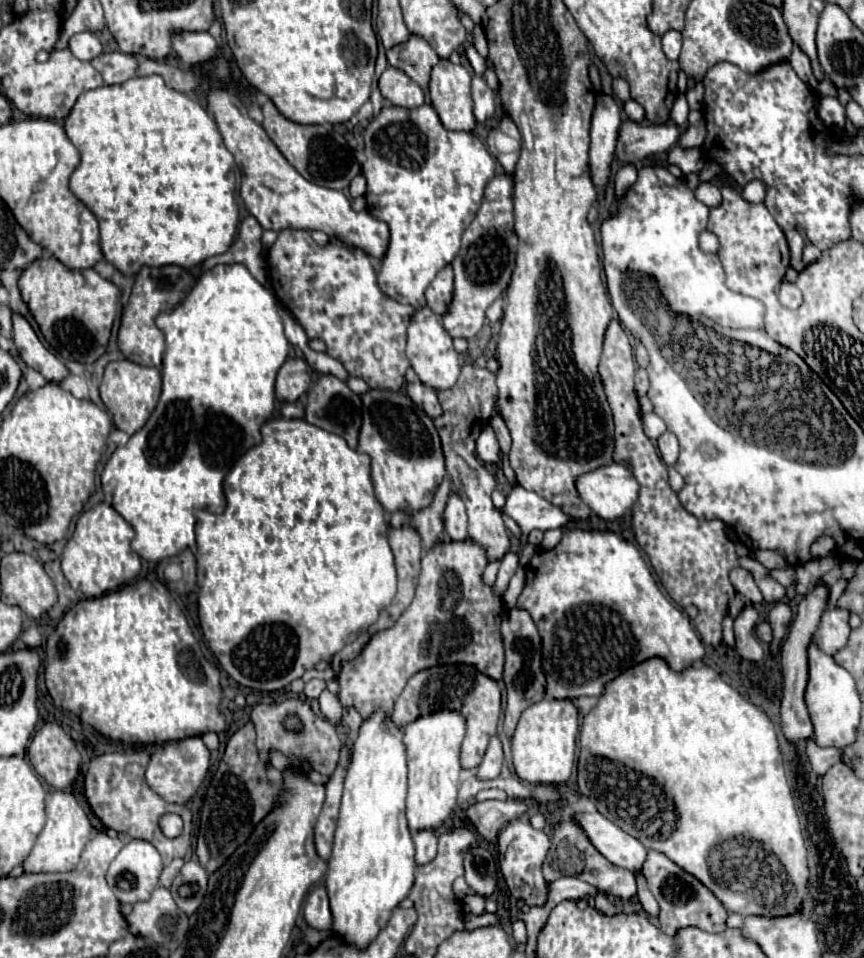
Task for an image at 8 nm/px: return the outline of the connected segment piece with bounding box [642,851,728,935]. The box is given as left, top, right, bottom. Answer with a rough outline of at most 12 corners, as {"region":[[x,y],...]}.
{"region":[[664,853],[642,875],[660,903],[660,929],[718,933],[728,911]]}

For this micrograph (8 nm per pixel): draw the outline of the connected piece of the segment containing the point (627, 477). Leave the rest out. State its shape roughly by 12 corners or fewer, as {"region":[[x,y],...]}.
{"region":[[610,463],[576,483],[602,519],[630,511],[640,485],[626,465]]}

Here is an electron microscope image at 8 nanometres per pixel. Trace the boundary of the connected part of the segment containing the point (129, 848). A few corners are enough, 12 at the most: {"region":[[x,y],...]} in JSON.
{"region":[[130,841],[106,881],[120,903],[146,901],[162,861],[154,845]]}

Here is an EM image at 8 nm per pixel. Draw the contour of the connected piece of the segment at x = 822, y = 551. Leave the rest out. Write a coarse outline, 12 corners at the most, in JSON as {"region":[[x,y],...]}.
{"region":[[822,535],[814,541],[812,561],[834,555],[834,537]]}

